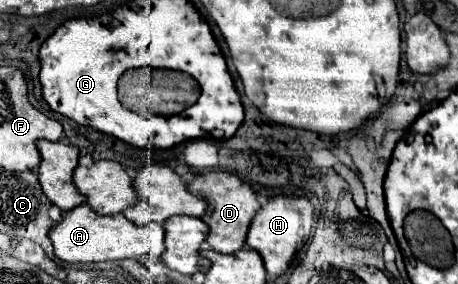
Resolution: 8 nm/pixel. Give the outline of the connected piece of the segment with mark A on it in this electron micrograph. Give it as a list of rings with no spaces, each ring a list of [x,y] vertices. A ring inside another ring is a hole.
[[[86,203],[64,213],[62,223],[58,223],[50,231],[50,237],[52,237],[56,257],[66,263],[102,263],[102,261],[120,261],[120,259],[140,261],[144,257],[162,261],[162,253],[164,253],[164,227],[162,225],[148,223],[140,227],[128,221],[124,215],[102,217]]]

